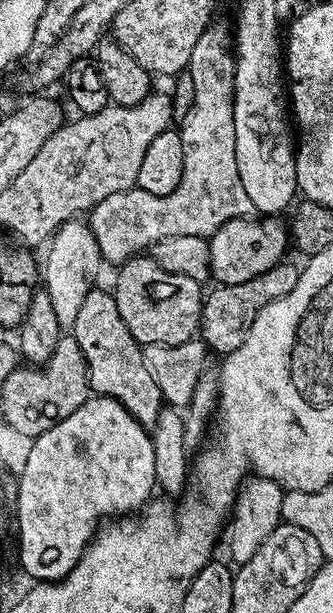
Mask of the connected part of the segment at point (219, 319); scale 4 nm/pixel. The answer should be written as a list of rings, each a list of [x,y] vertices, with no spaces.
[[[281,263],[270,267],[268,273],[258,275],[254,279],[246,279],[246,283],[215,286],[212,294],[203,298],[200,306],[199,340],[208,346],[213,354],[227,355],[238,351],[262,307],[266,307],[274,299],[282,299],[282,295],[290,295],[300,278],[301,266]]]

